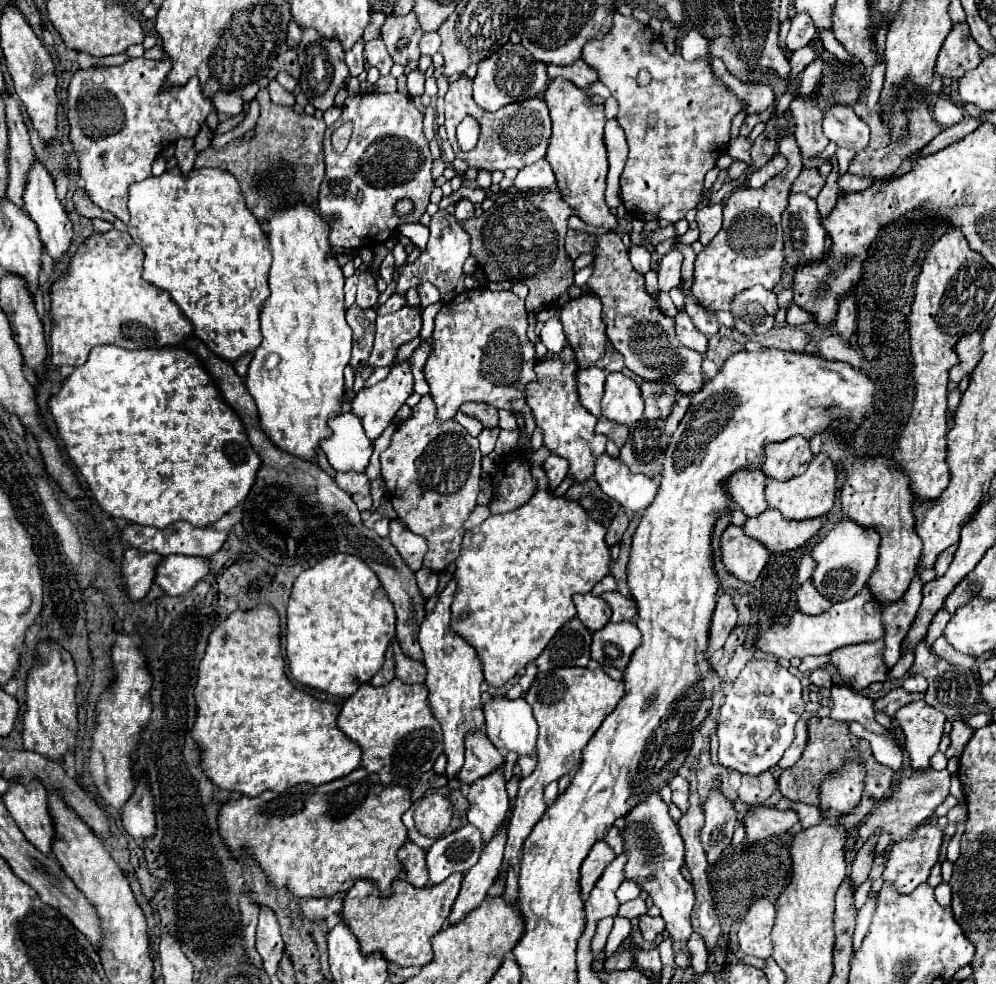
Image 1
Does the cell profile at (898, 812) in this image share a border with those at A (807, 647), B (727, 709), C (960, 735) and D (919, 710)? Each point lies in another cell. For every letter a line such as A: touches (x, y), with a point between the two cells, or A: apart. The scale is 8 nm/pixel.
A: apart
B: apart
C: apart
D: touches (919, 769)

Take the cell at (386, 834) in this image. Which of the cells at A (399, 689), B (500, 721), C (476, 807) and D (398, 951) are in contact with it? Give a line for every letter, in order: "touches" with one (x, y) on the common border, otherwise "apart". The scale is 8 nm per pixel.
A: touches (381, 779)
B: apart
C: apart
D: touches (375, 884)

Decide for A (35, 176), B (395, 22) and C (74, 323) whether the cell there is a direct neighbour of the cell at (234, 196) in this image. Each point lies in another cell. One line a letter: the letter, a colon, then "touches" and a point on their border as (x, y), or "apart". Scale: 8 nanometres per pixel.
A: apart
B: apart
C: touches (159, 286)

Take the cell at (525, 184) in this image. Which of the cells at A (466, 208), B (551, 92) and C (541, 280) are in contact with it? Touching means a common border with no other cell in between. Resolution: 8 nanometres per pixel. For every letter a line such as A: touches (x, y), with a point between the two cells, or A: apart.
A: apart
B: touches (552, 169)
C: touches (534, 190)

